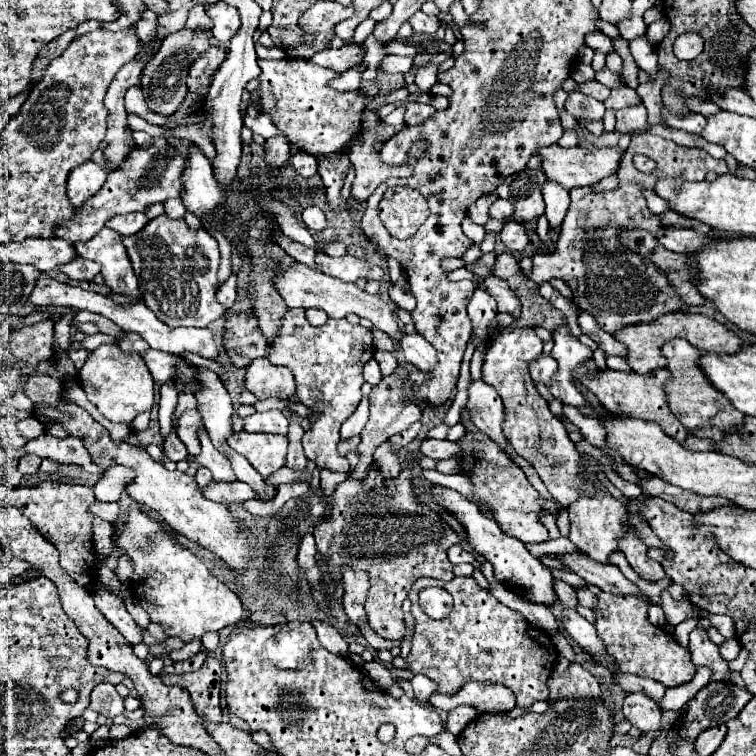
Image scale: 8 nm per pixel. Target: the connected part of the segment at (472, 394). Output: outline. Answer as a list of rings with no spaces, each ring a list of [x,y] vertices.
[[[471,378],[467,408],[471,408],[471,412],[475,412],[475,416],[471,416],[473,424],[481,432],[491,436],[505,450],[507,438],[503,436],[503,430],[501,430],[501,422],[503,422],[505,414],[503,414],[503,404],[501,404],[495,388],[485,384],[483,380]]]

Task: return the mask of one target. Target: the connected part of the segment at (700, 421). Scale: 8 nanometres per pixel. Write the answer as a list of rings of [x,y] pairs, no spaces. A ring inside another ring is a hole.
[[[677,338],[677,340],[669,340],[669,344],[663,344],[661,356],[667,360],[665,368],[671,372],[671,380],[665,384],[667,404],[687,430],[707,428],[707,426],[715,426],[715,428],[725,430],[725,428],[739,428],[743,424],[745,414],[735,410],[723,394],[719,394],[715,388],[711,388],[705,374],[697,366],[697,362],[695,362],[697,348],[687,344],[687,340]]]

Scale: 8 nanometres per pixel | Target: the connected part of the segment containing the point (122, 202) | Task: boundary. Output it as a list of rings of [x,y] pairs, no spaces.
[[[155,138],[151,148],[147,150],[135,148],[119,170],[109,172],[107,182],[97,192],[97,196],[87,200],[83,208],[75,208],[75,220],[71,220],[71,224],[63,224],[63,228],[59,228],[55,236],[71,244],[87,242],[115,214],[139,212],[139,210],[145,210],[149,204],[165,202],[169,198],[179,198],[181,196],[181,172],[187,162],[189,148],[191,148],[191,142],[179,140],[179,138]]]

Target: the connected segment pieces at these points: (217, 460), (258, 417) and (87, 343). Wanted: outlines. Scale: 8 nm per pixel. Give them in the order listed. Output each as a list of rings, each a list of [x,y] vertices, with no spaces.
[[[199,428],[199,442],[201,442],[201,454],[199,454],[195,460],[197,460],[201,466],[205,466],[205,468],[211,470],[213,480],[233,482],[235,476],[233,476],[233,470],[231,470],[229,460],[227,460],[221,452],[215,450],[215,446],[211,444],[205,428]]]
[[[279,410],[255,412],[245,418],[245,432],[267,432],[267,434],[287,434],[289,420]]]
[[[97,333],[95,335],[87,335],[82,343],[86,349],[94,351],[101,344],[117,344],[117,339],[106,334]]]

